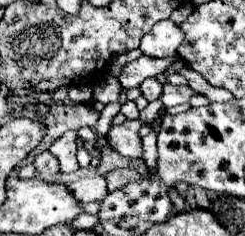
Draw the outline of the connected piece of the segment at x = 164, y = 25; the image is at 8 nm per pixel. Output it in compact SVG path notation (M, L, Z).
M166 19L156 23L152 31L144 35L140 51L148 57L174 57L182 41L184 41L184 31L176 23Z

